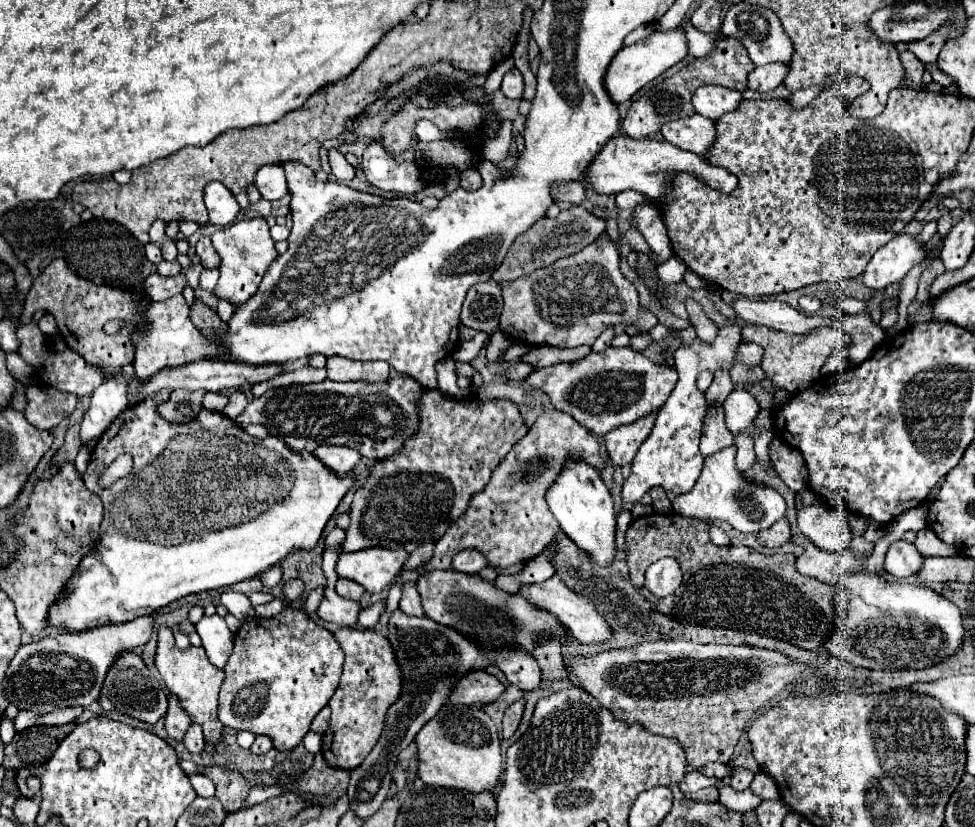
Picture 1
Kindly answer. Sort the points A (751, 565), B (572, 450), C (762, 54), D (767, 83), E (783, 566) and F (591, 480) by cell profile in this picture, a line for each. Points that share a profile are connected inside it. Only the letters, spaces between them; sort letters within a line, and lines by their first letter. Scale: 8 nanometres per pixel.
A E
B
C
D
F

